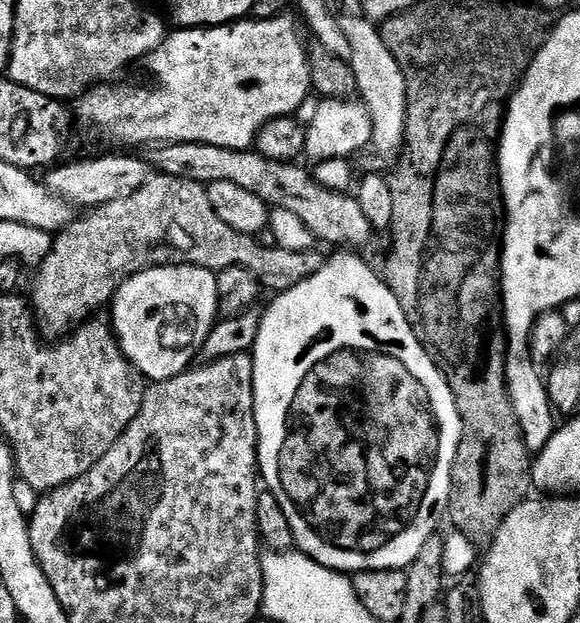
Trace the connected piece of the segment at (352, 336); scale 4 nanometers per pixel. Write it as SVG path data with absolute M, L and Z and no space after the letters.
M336 251L333 257L329 256L324 262L324 266L314 275L310 275L310 279L302 279L302 283L298 283L294 287L290 287L285 293L275 294L268 305L268 310L263 310L260 319L260 330L258 331L258 339L256 345L250 354L252 358L252 386L254 387L254 415L256 416L256 440L258 442L258 473L266 484L267 492L272 493L278 499L278 503L282 507L282 511L286 515L286 519L290 519L290 527L294 531L294 539L296 540L295 548L299 552L304 553L308 557L314 558L316 562L327 569L335 569L337 573L345 575L355 575L366 571L367 569L402 569L407 570L418 557L418 553L422 550L426 541L430 539L436 532L436 524L440 521L440 516L445 516L448 508L448 500L450 499L450 487L452 486L452 468L454 467L454 459L458 451L458 443L464 434L462 427L462 419L460 412L456 406L454 395L450 391L450 387L446 383L446 379L442 375L442 371L438 371L438 367L430 359L428 351L422 347L422 343L415 335L415 331L410 327L410 323L406 319L406 315L402 311L402 307L398 303L398 299L390 291L390 287L384 282L383 276L379 272L376 273L359 257L356 251Z

